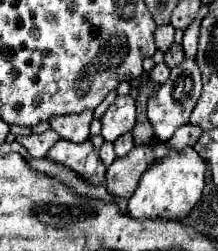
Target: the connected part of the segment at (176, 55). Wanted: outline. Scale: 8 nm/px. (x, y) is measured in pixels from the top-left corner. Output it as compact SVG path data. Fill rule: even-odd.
M174 43L174 45L172 45L168 51L166 51L166 59L164 59L164 63L166 63L168 67L174 67L174 65L178 65L182 59L184 59L184 53L182 53L182 45Z

